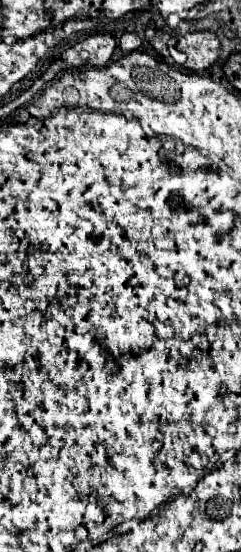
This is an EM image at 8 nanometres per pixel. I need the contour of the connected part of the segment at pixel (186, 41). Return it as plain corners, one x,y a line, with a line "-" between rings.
191,32
177,38
177,50
187,54
183,68
193,72
207,70
219,56
219,40
213,32

